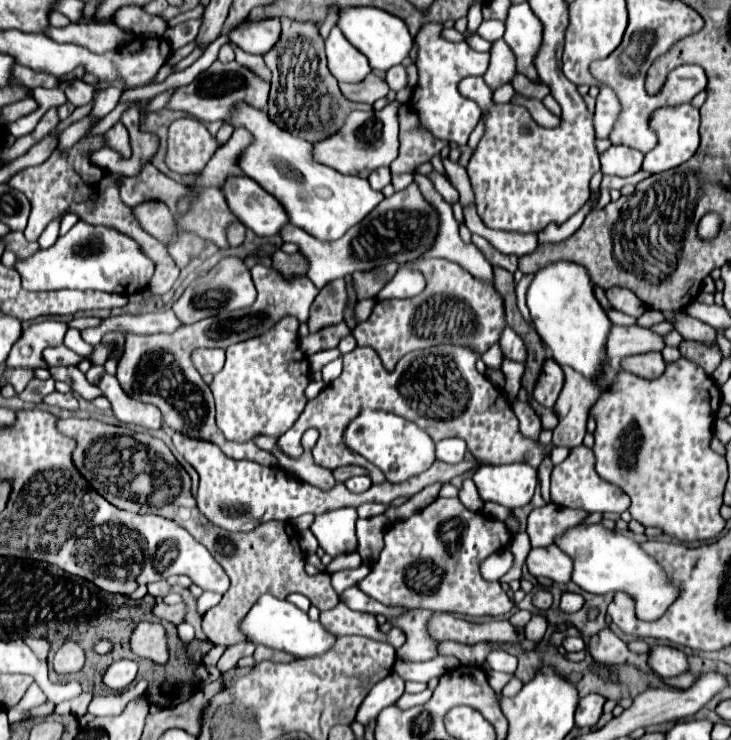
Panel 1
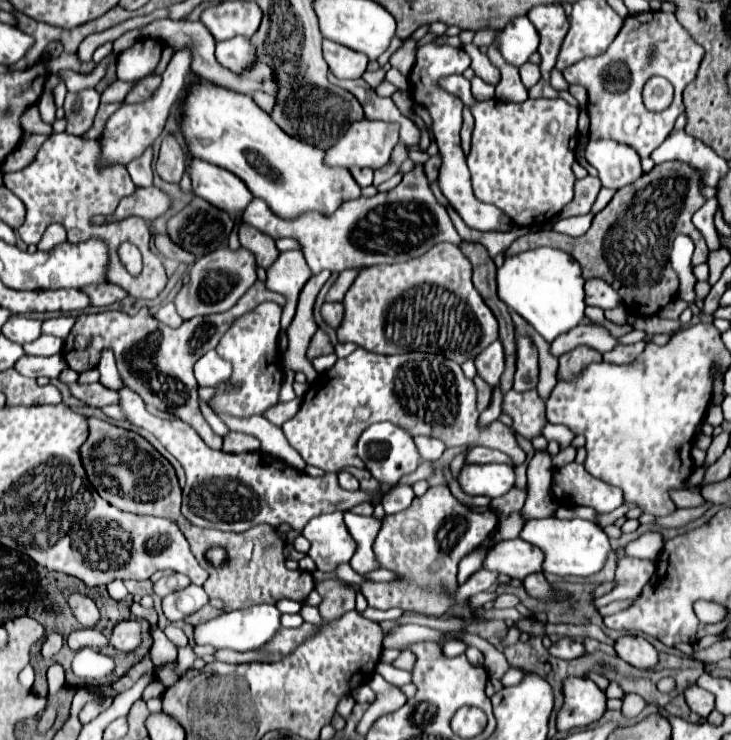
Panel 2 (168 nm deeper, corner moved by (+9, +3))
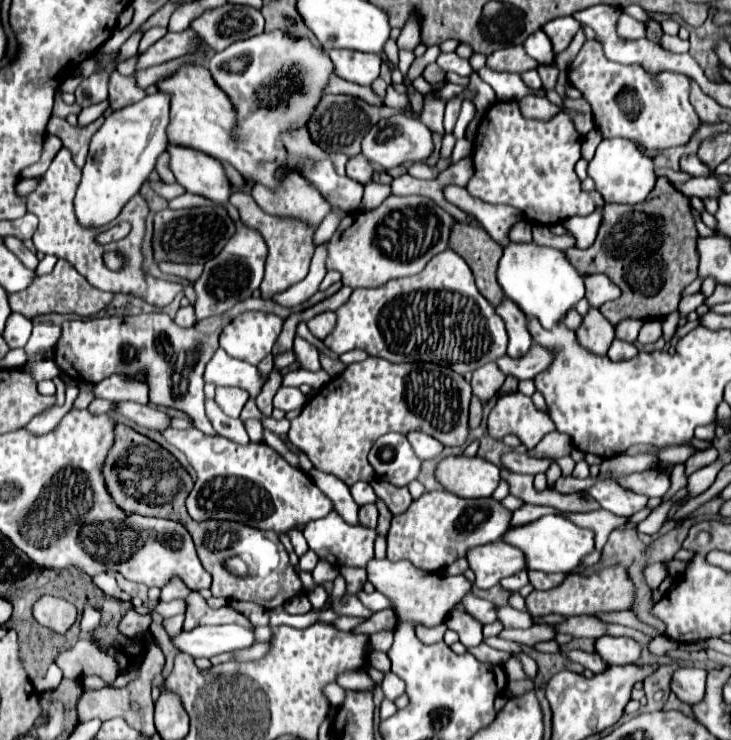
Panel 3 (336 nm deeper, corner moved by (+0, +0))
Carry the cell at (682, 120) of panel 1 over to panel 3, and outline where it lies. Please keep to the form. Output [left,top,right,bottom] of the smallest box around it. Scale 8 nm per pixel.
[680,156,712,176]

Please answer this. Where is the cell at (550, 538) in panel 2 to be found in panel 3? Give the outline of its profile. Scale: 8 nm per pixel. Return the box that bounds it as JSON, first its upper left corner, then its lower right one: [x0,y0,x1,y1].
[500,516,594,574]

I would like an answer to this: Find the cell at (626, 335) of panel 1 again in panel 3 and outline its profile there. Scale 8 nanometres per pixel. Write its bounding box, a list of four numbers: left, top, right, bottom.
[496,344,552,380]

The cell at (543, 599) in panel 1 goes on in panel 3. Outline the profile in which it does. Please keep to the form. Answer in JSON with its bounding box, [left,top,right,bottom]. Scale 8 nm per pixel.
[462,592,496,624]

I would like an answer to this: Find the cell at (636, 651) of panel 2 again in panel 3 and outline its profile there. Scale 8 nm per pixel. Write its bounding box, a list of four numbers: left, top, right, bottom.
[594,636,640,664]

